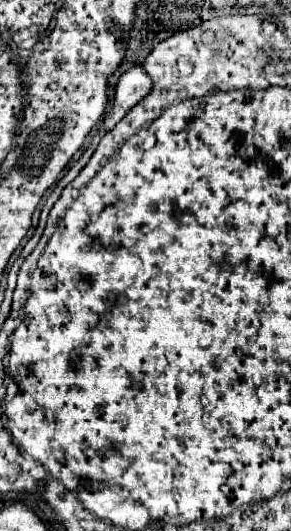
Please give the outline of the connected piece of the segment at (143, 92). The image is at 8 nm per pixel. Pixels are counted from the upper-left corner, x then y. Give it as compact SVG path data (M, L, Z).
M141 66L127 70L115 84L115 100L111 112L103 118L101 132L109 132L139 100L143 100L151 90L151 78Z

